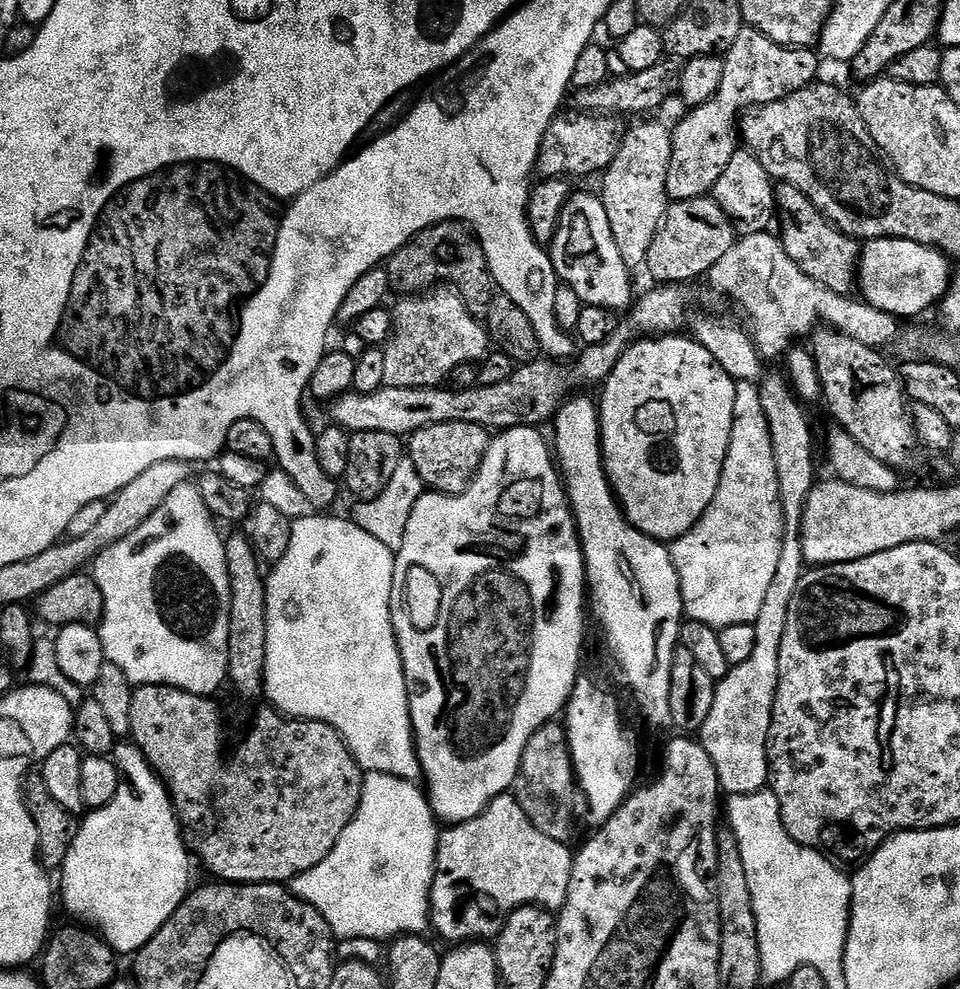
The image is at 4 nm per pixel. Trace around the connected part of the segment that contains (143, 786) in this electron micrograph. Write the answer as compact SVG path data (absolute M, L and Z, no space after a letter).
M135 751L132 752L125 754L124 764L122 760L123 779L121 779L118 794L106 806L89 811L87 813L88 817L81 824L79 821L78 827L75 829L74 835L67 845L67 848L69 847L68 853L64 856L64 904L68 907L69 914L77 916L81 920L81 925L87 926L89 929L99 933L103 940L117 954L123 954L123 952L135 954L146 946L146 942L150 942L150 938L154 938L154 934L158 934L160 927L172 917L174 910L178 910L178 906L182 903L185 896L188 895L190 891L188 875L192 872L191 866L188 865L188 852L190 856L190 848L186 843L185 833L182 831L180 817L176 814L176 805L172 803L171 795L164 781L156 775L156 769L148 763L143 755L137 754Z

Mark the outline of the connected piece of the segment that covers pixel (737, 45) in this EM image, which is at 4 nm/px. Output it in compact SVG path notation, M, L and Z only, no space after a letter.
M749 27L738 34L723 62L722 86L718 86L718 94L714 94L710 102L685 111L680 125L672 128L672 157L667 178L669 201L707 197L718 178L722 178L722 170L730 166L730 158L734 158L741 147L742 132L738 125L745 113L802 90L819 77L816 75L822 65L821 57L815 51L787 48Z

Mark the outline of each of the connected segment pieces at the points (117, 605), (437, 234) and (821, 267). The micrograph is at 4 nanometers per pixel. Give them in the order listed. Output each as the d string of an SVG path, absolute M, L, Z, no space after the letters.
M189 482L182 486L174 486L170 490L170 495L134 534L126 534L122 542L114 542L104 552L96 557L90 568L90 575L98 582L98 590L102 590L104 599L104 619L98 625L100 641L104 647L104 659L107 663L118 666L122 674L133 686L142 684L165 684L171 688L180 688L184 692L189 692L195 696L211 697L212 692L219 690L228 680L228 643L230 642L230 602L232 601L232 591L230 590L230 574L228 573L228 563L226 562L226 552L224 550L225 537L220 536L217 521L212 512L202 502L202 494L195 483Z
M445 222L422 230L410 242L406 242L406 246L388 257L386 267L397 293L415 294L433 286L451 286L477 314L487 313L492 305L494 281L484 247L463 223Z
M781 183L776 190L776 211L778 213L778 235L786 254L810 278L828 286L840 295L852 296L858 288L861 241L841 232L832 221L827 220L819 210L794 186Z

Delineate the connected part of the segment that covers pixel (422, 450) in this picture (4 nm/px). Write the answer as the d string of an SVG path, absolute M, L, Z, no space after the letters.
M438 422L438 426L426 426L413 432L407 441L406 452L431 491L459 496L468 489L482 466L489 443L489 429L474 426L474 422Z

